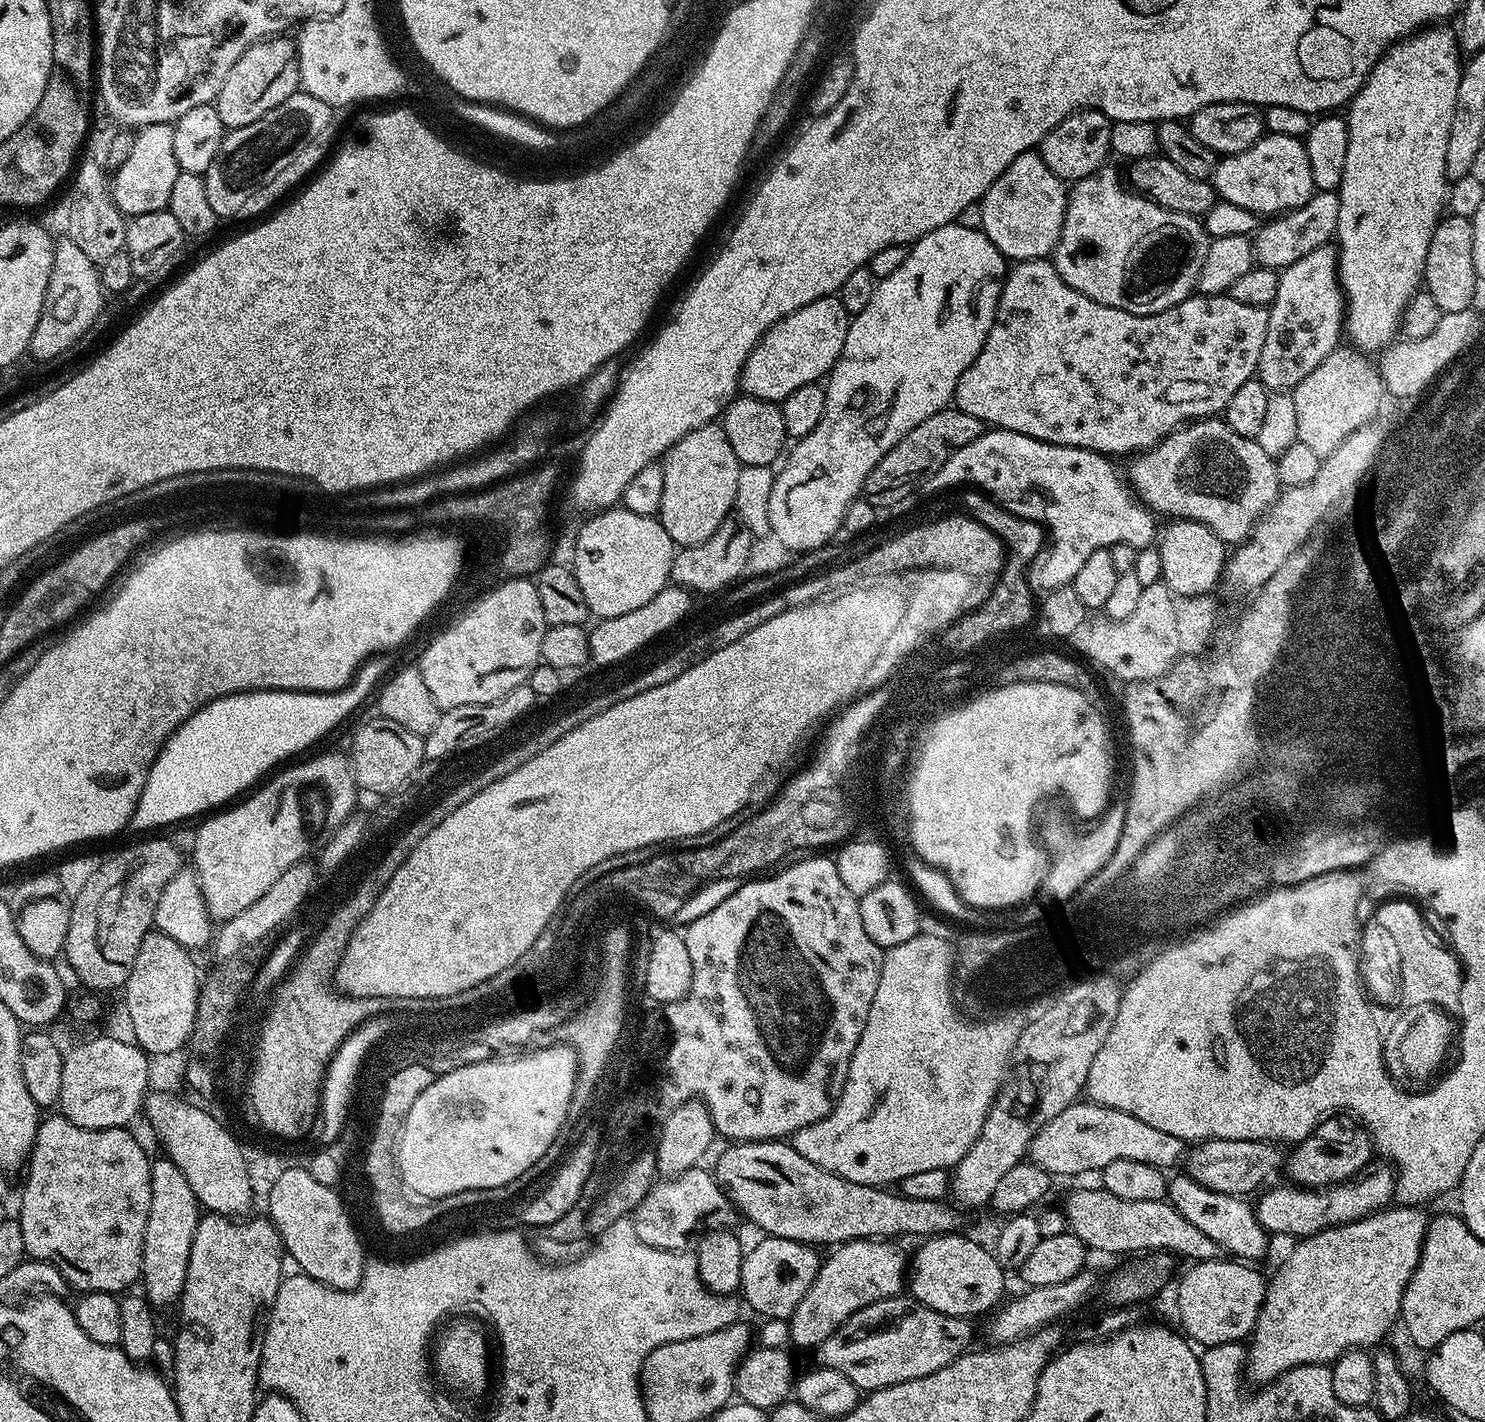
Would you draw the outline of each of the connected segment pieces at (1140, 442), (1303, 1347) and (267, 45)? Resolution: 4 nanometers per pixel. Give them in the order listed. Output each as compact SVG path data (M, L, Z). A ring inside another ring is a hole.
M1051 259L1021 260L1011 265L1010 271L1002 281L1000 301L996 307L996 325L990 330L978 358L974 358L972 365L958 378L954 404L966 414L974 414L974 418L984 421L985 425L993 429L1005 428L1018 434L1026 434L1030 438L1038 438L1042 442L1071 448L1088 448L1091 452L1103 452L1112 458L1117 458L1116 456L1122 455L1123 452L1128 452L1127 454L1147 452L1177 428L1194 420L1212 418L1223 413L1230 398L1234 398L1234 390L1238 390L1242 382L1257 375L1256 367L1258 358L1262 358L1262 346L1266 343L1267 325L1267 307L1246 306L1227 294L1223 296L1193 294L1186 297L1181 304L1170 306L1170 310L1162 310L1158 314L1149 316L1130 314L1126 310L1094 302L1086 298L1086 294L1074 290L1074 286L1070 286L1060 277Z
M1389 1206L1381 1211L1374 1212L1370 1216L1363 1216L1360 1220L1352 1220L1348 1224L1335 1224L1332 1228L1324 1228L1321 1232L1315 1232L1312 1236L1303 1237L1299 1242L1293 1243L1296 1244L1292 1248L1292 1253L1289 1254L1288 1257L1285 1258L1284 1261L1280 1264L1280 1269L1277 1270L1273 1276L1270 1276L1268 1280L1268 1289L1266 1290L1266 1294L1264 1295L1264 1301L1262 1302L1262 1310L1258 1314L1258 1322L1254 1327L1252 1327L1252 1335L1250 1337L1250 1343L1246 1348L1246 1376L1253 1380L1256 1383L1256 1386L1263 1386L1265 1384L1272 1383L1273 1380L1276 1380L1279 1376L1282 1375L1283 1372L1289 1372L1291 1368L1296 1367L1298 1364L1326 1364L1331 1365L1343 1352L1347 1352L1349 1350L1368 1350L1371 1349L1371 1344L1376 1344L1380 1339L1383 1338L1384 1335L1387 1334L1388 1331L1391 1330L1392 1327L1397 1327L1398 1321L1400 1320L1400 1307L1402 1306L1402 1294L1406 1290L1406 1286L1410 1282L1410 1278L1414 1274L1414 1270L1418 1266L1418 1262L1420 1261L1420 1251L1422 1250L1422 1246L1424 1245L1424 1236L1428 1233L1428 1222L1430 1219L1429 1213L1424 1213L1425 1209L1420 1206Z
M283 35L273 36L267 40L258 40L248 47L230 66L230 74L222 82L222 90L218 90L214 101L218 110L218 118L222 118L225 129L250 126L258 118L262 118L270 110L274 110L286 98L290 98L300 88L300 71L296 57L296 45Z

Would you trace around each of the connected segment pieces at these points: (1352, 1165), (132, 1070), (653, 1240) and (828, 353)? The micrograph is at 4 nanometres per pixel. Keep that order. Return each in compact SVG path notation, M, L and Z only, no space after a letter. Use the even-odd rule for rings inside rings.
M1329 1114L1305 1140L1287 1153L1286 1172L1288 1168L1288 1176L1292 1179L1289 1181L1293 1185L1319 1190L1352 1179L1373 1160L1374 1149L1363 1124L1351 1114Z
M100 1034L77 1048L67 1049L62 1068L59 1115L83 1128L122 1128L141 1115L150 1092L150 1056L137 1043L127 1044Z
M697 1166L685 1170L679 1176L657 1179L635 1212L631 1213L630 1219L638 1238L642 1238L646 1246L682 1252L705 1226L711 1225L716 1230L731 1229L732 1223L738 1220L738 1213L728 1201L728 1195L717 1186L715 1175L709 1169L707 1172L704 1166Z
M839 295L823 296L798 310L794 310L789 316L784 316L765 336L754 346L754 350L746 358L744 369L740 372L740 388L743 395L782 402L798 386L815 384L823 381L831 372L832 367L838 362L842 354L842 346L846 342L846 330L848 329L849 315L842 306Z

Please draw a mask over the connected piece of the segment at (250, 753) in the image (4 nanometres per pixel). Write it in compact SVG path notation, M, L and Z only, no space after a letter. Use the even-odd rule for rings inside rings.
M353 682L336 692L240 692L237 696L221 696L205 708L199 708L167 740L152 764L146 786L143 787L139 804L130 821L131 829L150 830L166 826L184 820L187 816L196 816L204 811L207 813L235 801L241 795L239 792L243 788L251 789L251 784L263 772L271 773L277 766L299 757L304 754L299 752L306 751L311 744L318 743L327 732L334 731L367 698L367 690L359 688L358 684Z

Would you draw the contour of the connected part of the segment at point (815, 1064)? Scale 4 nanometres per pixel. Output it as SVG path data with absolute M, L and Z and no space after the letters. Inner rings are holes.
M812 854L809 860L800 860L789 866L785 872L772 876L769 880L752 878L741 883L737 892L720 900L709 912L704 912L683 933L686 950L690 950L692 981L688 992L673 1003L665 1005L662 1016L670 1030L670 1044L664 1058L664 1075L654 1086L656 1108L661 1115L668 1115L680 1105L695 1100L707 1106L715 1131L725 1136L728 1142L745 1140L778 1140L791 1137L792 1133L826 1118L838 1102L848 1077L850 1058L862 1038L866 1026L866 1014L870 1014L870 1002L874 1002L874 990L878 990L880 967L884 961L884 952L866 934L862 926L860 901L850 890L846 890L842 878L838 878L838 866L835 859L824 857L824 854Z

